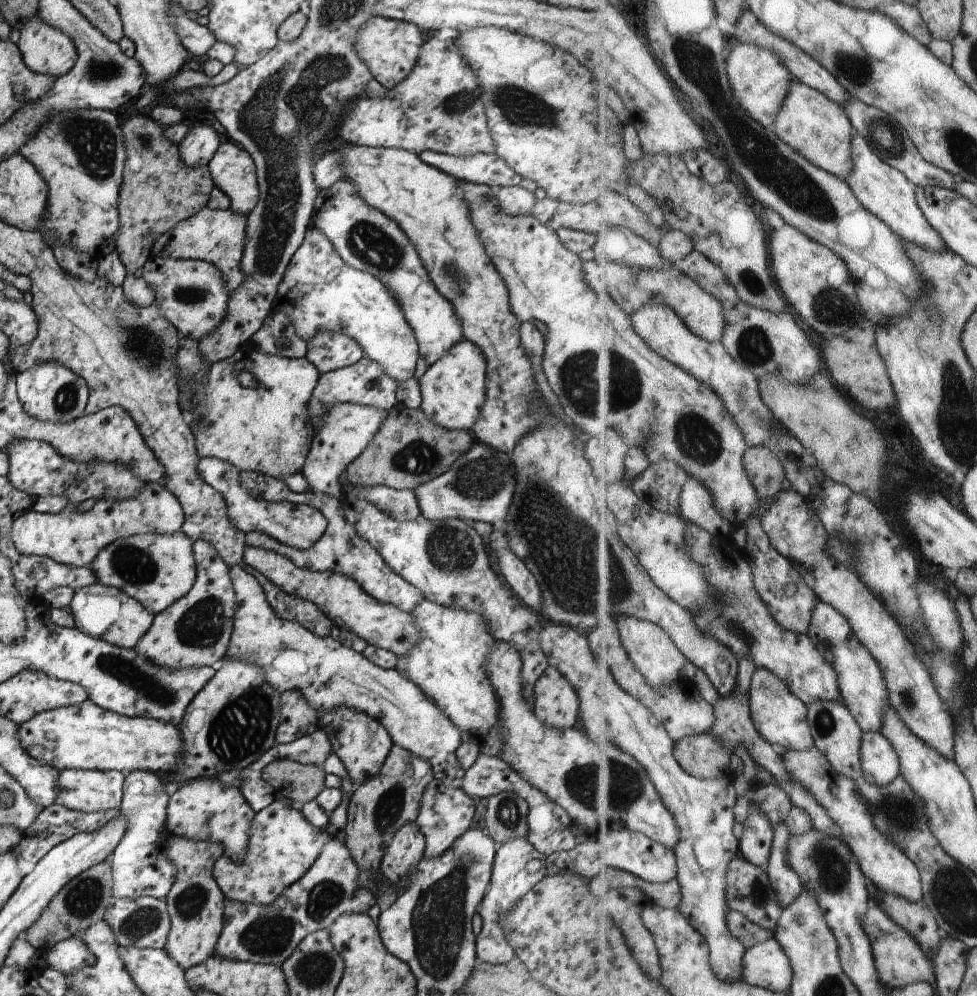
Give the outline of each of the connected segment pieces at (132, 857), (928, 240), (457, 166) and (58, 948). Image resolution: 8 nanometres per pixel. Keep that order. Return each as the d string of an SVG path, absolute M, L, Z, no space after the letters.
M142 770L130 772L125 778L119 812L126 818L126 832L111 855L114 892L110 904L113 905L118 898L155 897L165 900L174 884L176 868L166 856L166 842L158 842L158 834L166 823L166 808L175 787L163 776Z
M861 133L856 136L854 143L854 160L856 160L856 170L845 180L850 182L856 195L868 210L886 220L904 240L914 240L916 244L934 248L938 252L949 249L946 238L938 228L934 227L920 205L918 184L910 180L902 170L891 166L880 157L872 148L871 142L868 142Z
M424 150L418 154L418 158L458 181L485 184L491 188L515 186L523 180L495 153L458 157Z
M79 937L59 941L51 945L50 950L45 952L46 965L65 975L72 976L74 972L94 964L94 954L88 950L88 946Z

